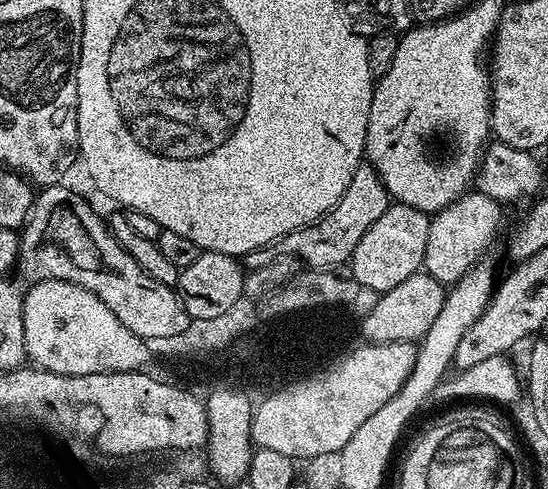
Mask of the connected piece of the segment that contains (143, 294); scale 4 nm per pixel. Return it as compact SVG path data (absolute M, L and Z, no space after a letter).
M65 185L43 188L32 200L32 210L24 221L20 236L20 256L16 267L25 284L43 279L61 279L81 283L94 293L141 339L171 337L186 329L189 318L183 298L173 288L156 281L118 245L107 222L83 199Z

